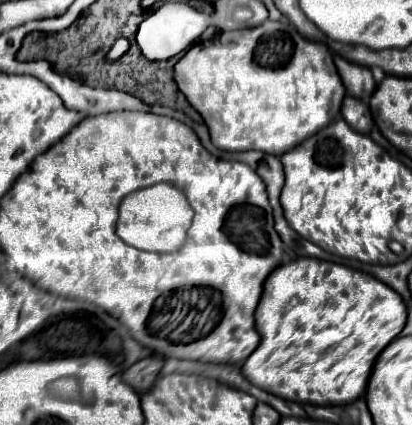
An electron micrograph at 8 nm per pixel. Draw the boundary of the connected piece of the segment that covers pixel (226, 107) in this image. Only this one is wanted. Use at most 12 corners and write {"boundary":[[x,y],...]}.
{"boundary":[[272,19],[192,45],[212,143],[282,155],[340,115],[328,47]]}

